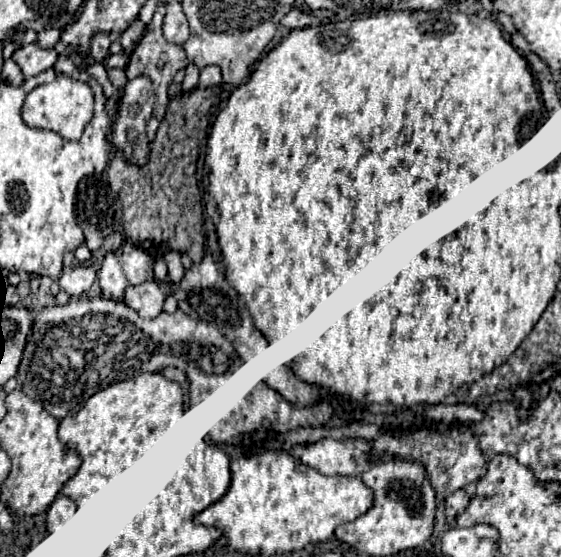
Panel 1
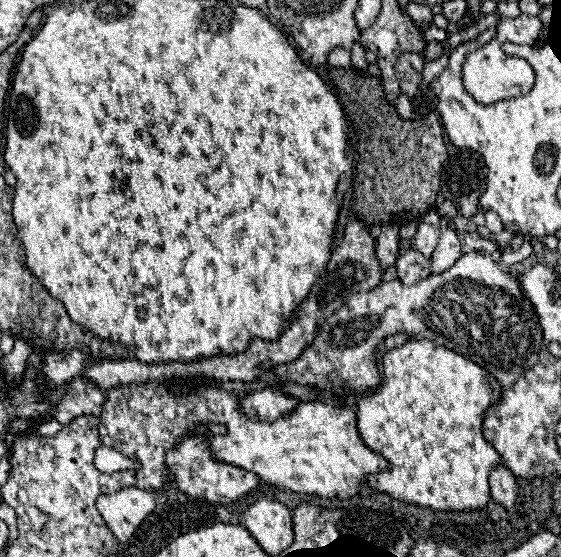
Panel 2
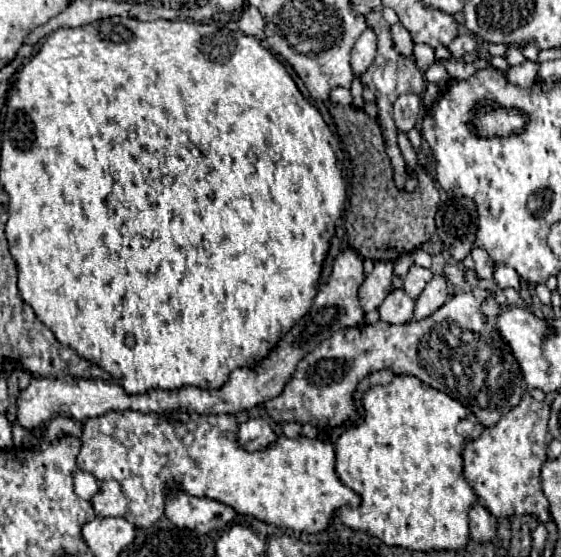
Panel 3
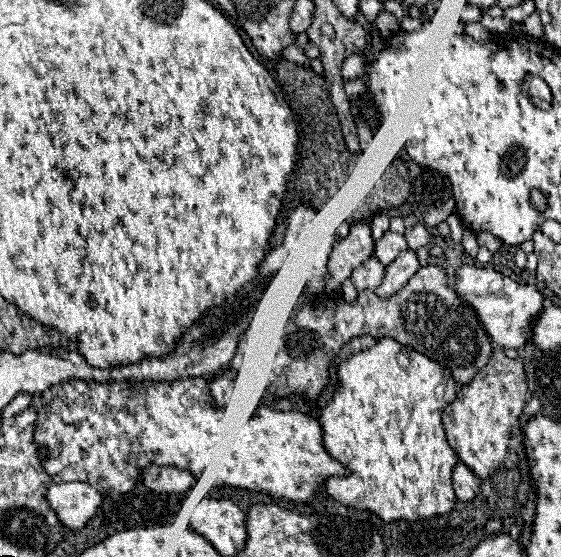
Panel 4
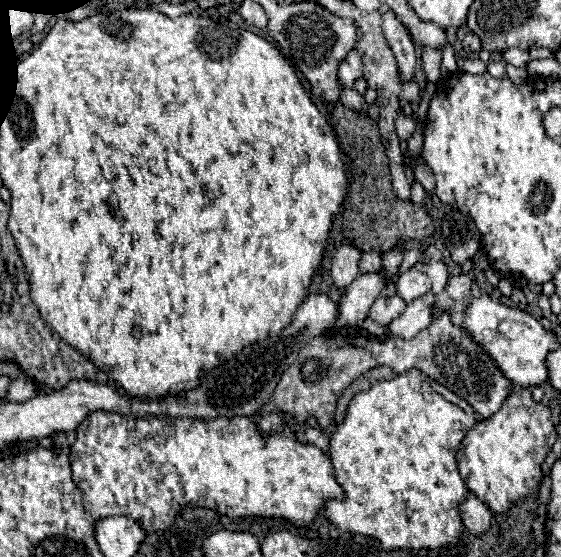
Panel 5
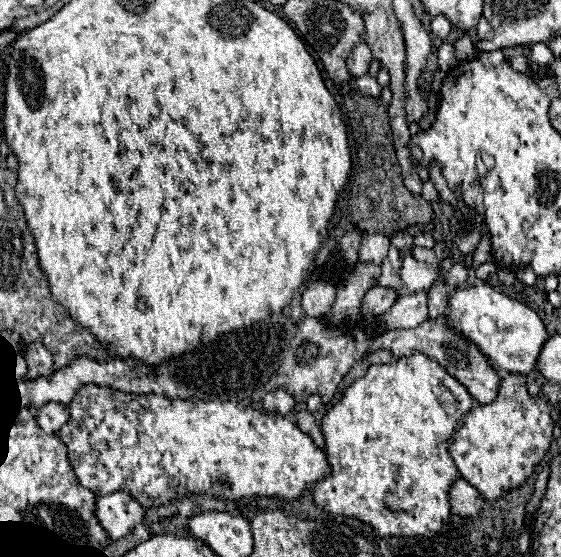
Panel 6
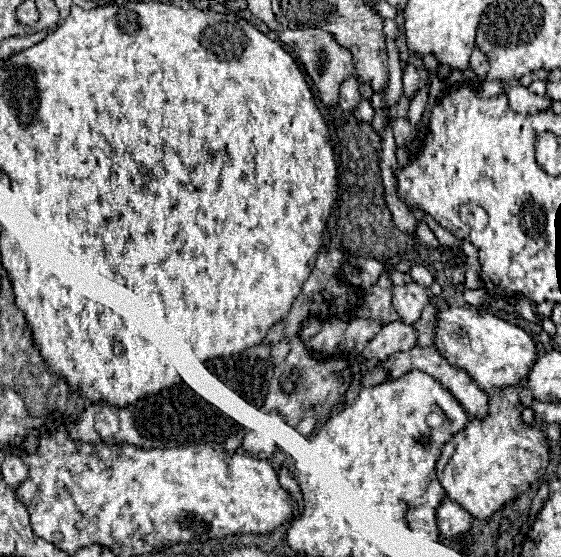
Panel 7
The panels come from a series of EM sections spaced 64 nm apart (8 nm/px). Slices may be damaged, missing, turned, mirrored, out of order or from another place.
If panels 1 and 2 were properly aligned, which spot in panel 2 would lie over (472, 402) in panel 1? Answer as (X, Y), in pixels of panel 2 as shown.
(114, 364)

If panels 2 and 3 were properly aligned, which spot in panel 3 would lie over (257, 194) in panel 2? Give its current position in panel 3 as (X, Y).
(249, 226)

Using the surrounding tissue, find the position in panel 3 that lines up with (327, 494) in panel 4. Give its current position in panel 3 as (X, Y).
(332, 520)

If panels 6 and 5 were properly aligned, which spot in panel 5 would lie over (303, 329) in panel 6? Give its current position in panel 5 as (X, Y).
(302, 347)

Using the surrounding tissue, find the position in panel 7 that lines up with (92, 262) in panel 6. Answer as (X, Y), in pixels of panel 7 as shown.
(67, 306)

